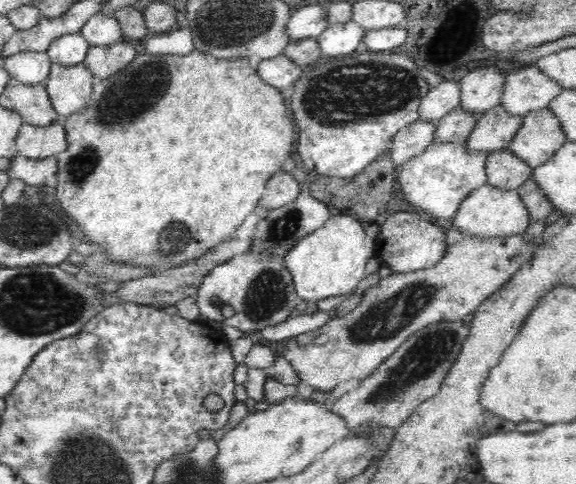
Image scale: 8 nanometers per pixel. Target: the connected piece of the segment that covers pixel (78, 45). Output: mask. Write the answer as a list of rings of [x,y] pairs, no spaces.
[[[78,33],[66,34],[55,39],[48,48],[48,57],[52,64],[78,65],[87,58],[91,47],[83,35]]]

